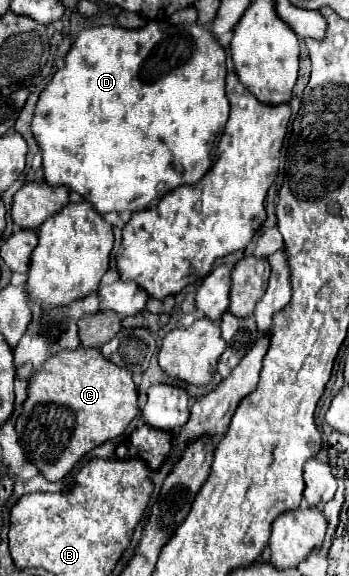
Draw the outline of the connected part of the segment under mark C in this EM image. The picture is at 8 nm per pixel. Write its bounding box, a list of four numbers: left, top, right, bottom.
[16,310,140,482]

